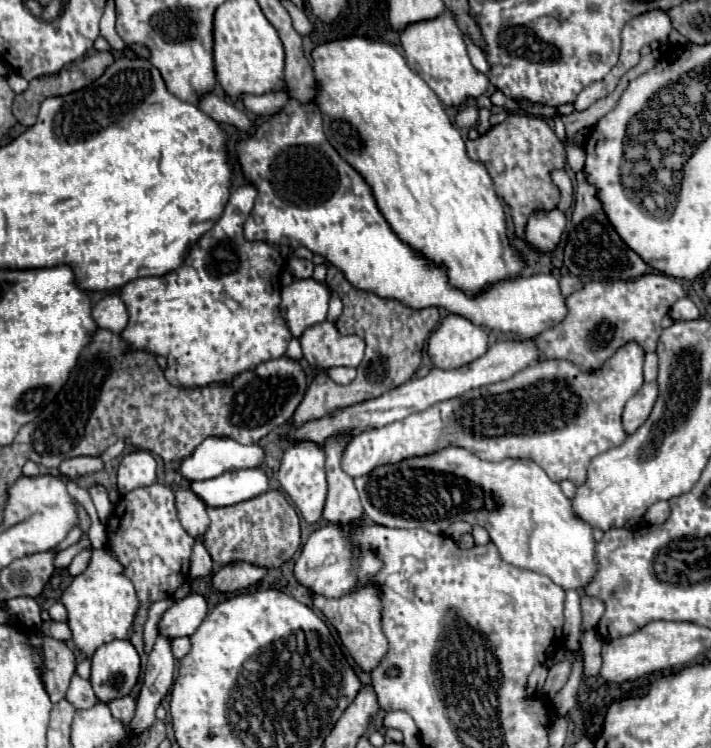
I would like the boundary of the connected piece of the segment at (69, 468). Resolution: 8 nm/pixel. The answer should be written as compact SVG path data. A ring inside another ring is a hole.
M72 457L62 461L60 473L68 479L78 479L86 473L96 473L104 469L104 461L100 457Z

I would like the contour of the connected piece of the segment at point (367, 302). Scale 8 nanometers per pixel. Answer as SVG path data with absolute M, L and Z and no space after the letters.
M334 265L328 267L326 283L338 293L338 297L344 303L344 311L342 311L340 319L336 321L338 331L342 335L360 335L366 341L366 355L360 363L358 377L348 385L336 385L324 373L318 373L314 377L314 381L310 383L306 397L298 405L296 413L292 415L290 429L302 427L304 423L314 421L314 419L322 419L336 409L344 409L344 407L380 397L382 393L388 393L390 389L410 381L422 361L424 341L440 321L436 307L410 309L398 299L382 299L376 293L360 291L360 289L352 287L346 281L344 273L340 269L336 269Z

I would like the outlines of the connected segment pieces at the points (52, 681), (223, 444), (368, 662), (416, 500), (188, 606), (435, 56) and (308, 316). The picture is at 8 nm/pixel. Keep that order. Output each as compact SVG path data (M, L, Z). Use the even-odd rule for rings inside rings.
M40 633L30 635L30 645L42 649L44 653L44 669L42 669L42 681L44 687L52 699L52 703L58 703L66 697L70 679L76 671L76 657L66 647L64 641L56 641L52 637L44 637Z
M208 437L206 441L202 441L196 449L196 453L192 453L190 457L186 457L180 463L180 473L184 479L188 481L204 481L204 479L212 479L218 477L226 471L238 471L238 469L248 469L248 467L258 467L264 459L264 449L258 443L252 445L242 445L234 439L228 437Z
M364 587L364 589L356 591L354 595L344 595L338 599L312 595L312 603L316 609L320 609L324 613L324 617L338 631L342 645L348 649L350 657L356 661L356 665L362 671L370 673L374 667L378 667L382 657L388 653L388 641L382 633L382 625L380 625L382 603L380 603L380 595L376 595L374 587Z
M446 447L436 455L406 459L396 465L382 465L354 481L364 513L378 525L404 529L422 527L432 533L444 533L450 523L460 519L470 525L482 525L490 533L490 539L496 543L506 563L546 575L562 589L582 591L594 579L594 573L598 573L592 525L574 513L572 501L562 493L560 485L554 483L534 461L504 459L500 463L490 463L478 459L462 447Z
M190 593L176 601L162 617L158 631L170 639L192 635L208 613L208 601L202 595Z
M450 9L430 21L418 21L402 29L400 45L404 47L410 69L416 69L420 73L420 77L430 85L430 89L440 97L442 103L460 107L466 97L480 97L482 93L486 93L490 81L470 63L462 31L458 29L458 23L454 21Z
M296 279L282 289L282 315L294 337L300 337L306 327L326 319L332 289L316 279Z

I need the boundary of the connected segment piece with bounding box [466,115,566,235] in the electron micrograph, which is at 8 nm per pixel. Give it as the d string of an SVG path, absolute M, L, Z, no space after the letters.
M510 115L506 121L492 125L484 135L480 135L474 141L466 141L466 149L468 155L474 161L482 161L488 167L488 173L494 181L496 193L508 203L510 211L512 211L512 221L516 225L516 235L524 233L524 225L530 213L538 211L538 209L554 209L560 201L560 189L554 185L550 173L556 169L564 169L566 167L566 143L563 143L554 129L546 123L546 119L542 117L530 117L530 115Z

